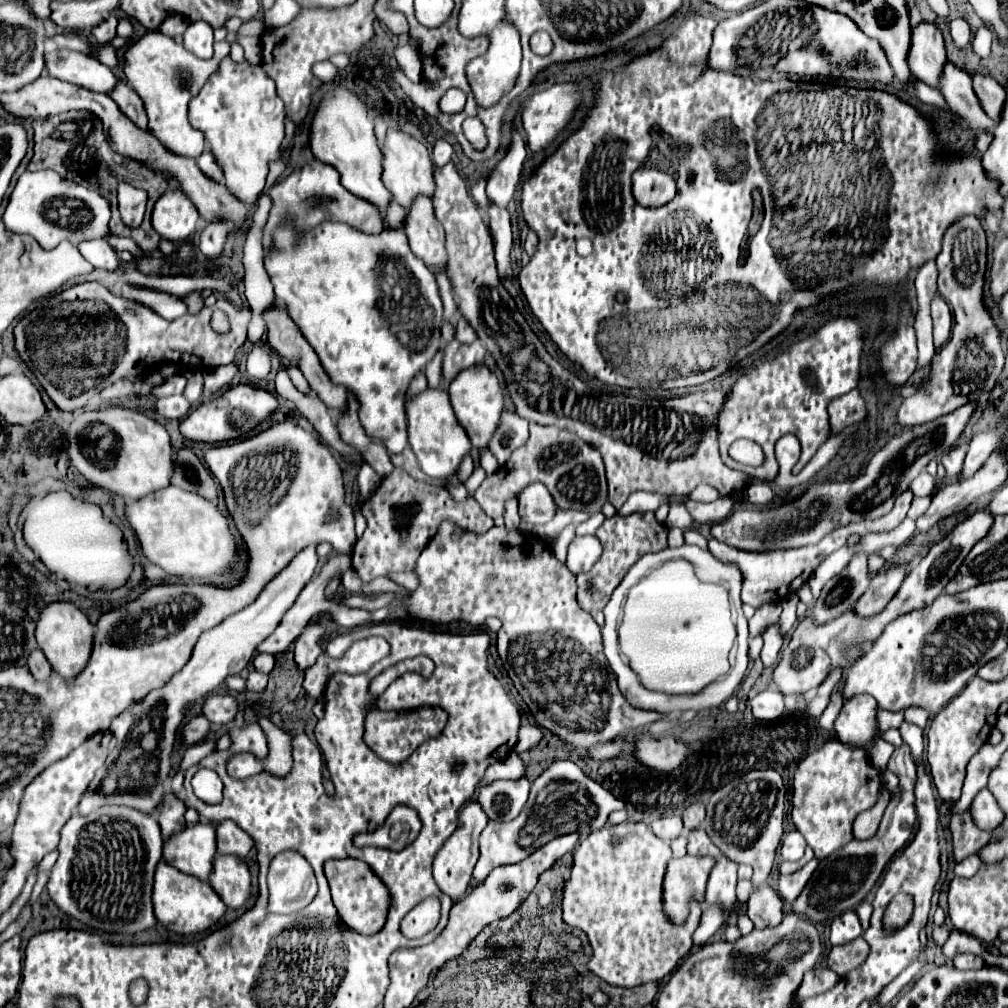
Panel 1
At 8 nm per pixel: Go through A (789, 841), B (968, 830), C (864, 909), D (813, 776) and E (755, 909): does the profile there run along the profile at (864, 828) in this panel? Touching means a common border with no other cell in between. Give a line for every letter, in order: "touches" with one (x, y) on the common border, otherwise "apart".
A: apart
B: apart
C: apart
D: touches (864, 810)
E: apart

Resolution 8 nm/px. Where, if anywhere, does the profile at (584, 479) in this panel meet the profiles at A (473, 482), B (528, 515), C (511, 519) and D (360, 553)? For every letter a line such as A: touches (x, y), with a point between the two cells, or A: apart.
A: touches (480, 484)
B: touches (545, 486)
C: touches (504, 504)
D: touches (482, 508)

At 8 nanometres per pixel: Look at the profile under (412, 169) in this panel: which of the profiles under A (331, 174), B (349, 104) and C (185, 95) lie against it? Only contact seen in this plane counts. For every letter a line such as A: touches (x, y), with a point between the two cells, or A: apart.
A: apart
B: touches (381, 173)
C: apart

